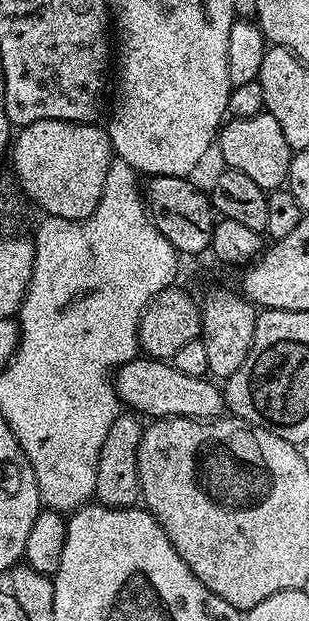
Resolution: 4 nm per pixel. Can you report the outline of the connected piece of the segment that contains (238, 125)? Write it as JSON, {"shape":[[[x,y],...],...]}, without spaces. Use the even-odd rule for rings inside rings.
{"shape":[[[264,113],[244,119],[228,118],[220,126],[217,144],[224,154],[226,166],[245,173],[245,177],[261,185],[263,191],[278,191],[286,184],[293,152],[289,141],[285,141],[285,133],[281,133],[281,125],[277,125],[277,117]]]}

